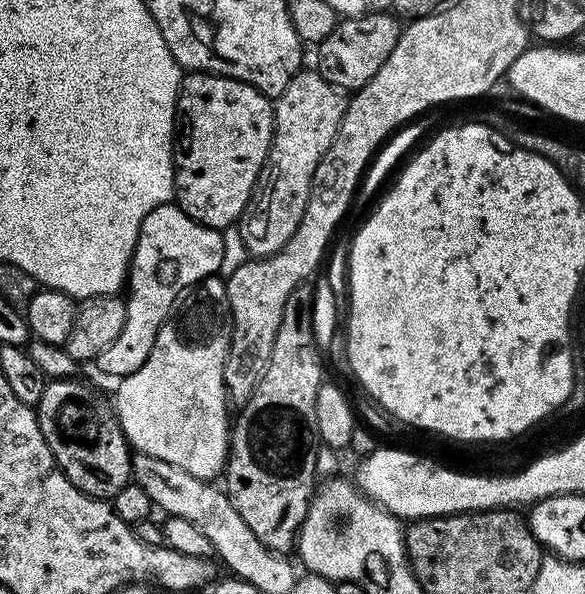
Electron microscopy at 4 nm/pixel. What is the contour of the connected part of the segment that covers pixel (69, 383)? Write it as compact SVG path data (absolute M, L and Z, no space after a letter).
M75 377L57 378L49 381L42 392L39 405L35 407L36 419L40 422L42 436L50 448L50 452L56 461L56 467L68 477L70 484L78 488L83 494L89 494L92 498L111 500L113 496L129 485L132 477L133 451L128 445L120 427L120 420L116 417L113 407L96 390L91 390L84 382L76 382Z

